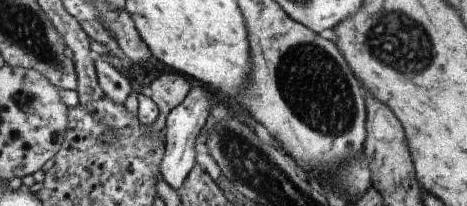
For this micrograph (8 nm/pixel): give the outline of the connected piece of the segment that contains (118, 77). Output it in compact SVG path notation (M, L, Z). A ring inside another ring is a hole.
M95 56L96 78L99 86L111 98L113 103L124 106L125 100L129 96L131 84L121 72L117 71L111 64L101 59L101 56Z

